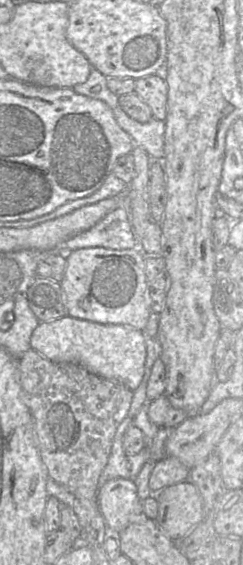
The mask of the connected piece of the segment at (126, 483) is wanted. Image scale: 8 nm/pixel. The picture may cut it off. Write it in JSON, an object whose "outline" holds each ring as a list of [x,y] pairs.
{"outline":[[[111,479],[99,488],[99,511],[114,534],[144,516],[142,501],[133,479]]]}

